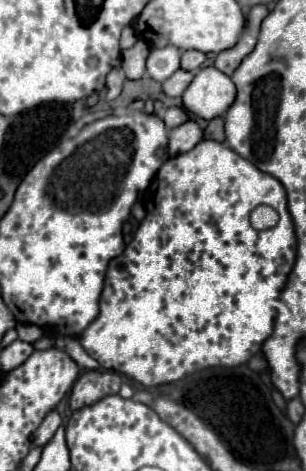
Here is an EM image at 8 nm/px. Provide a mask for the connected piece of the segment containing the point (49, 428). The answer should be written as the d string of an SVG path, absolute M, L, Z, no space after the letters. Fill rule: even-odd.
M51 410L51 412L45 416L45 420L41 422L41 426L37 428L37 432L35 432L35 444L45 446L45 444L53 438L53 434L55 434L55 430L57 430L59 426L61 426L61 416L59 416L57 410Z

